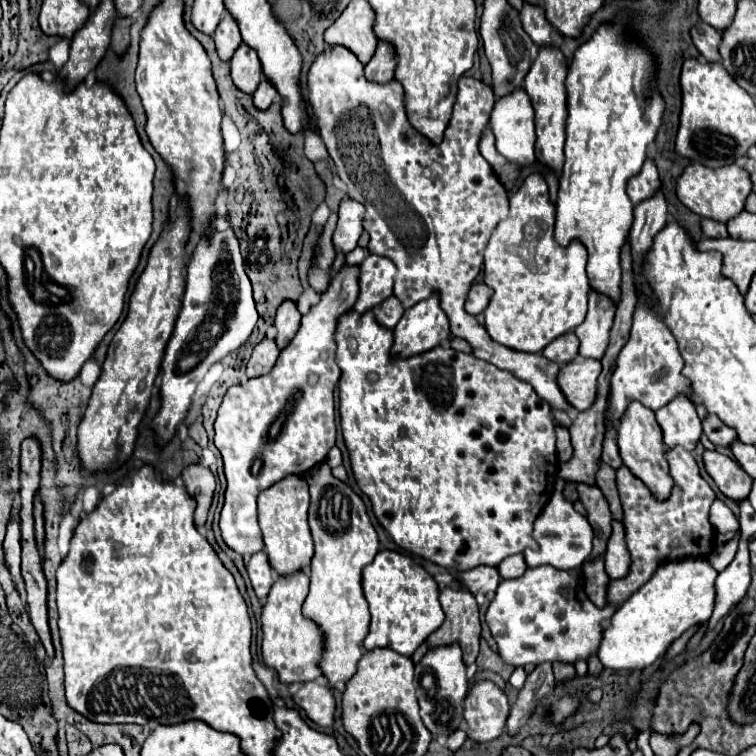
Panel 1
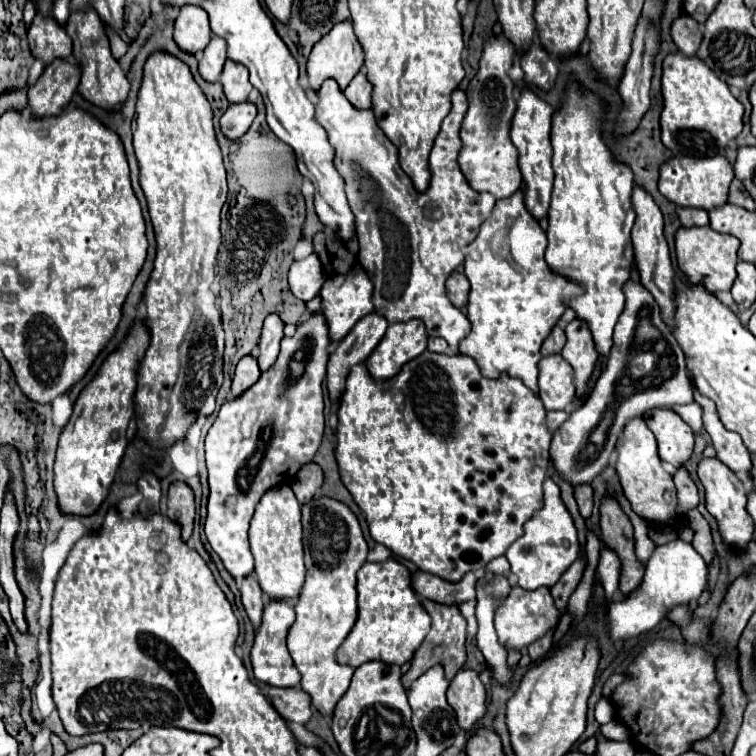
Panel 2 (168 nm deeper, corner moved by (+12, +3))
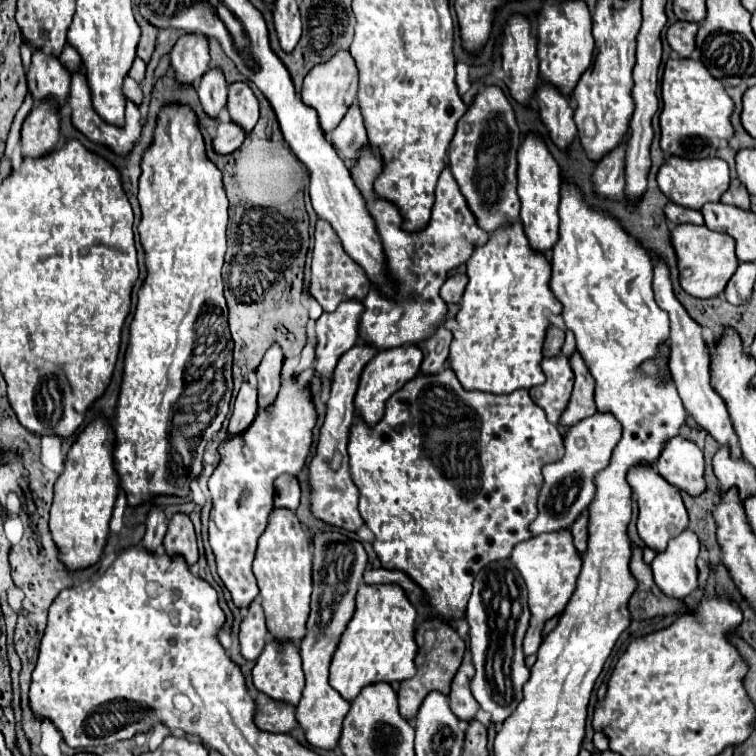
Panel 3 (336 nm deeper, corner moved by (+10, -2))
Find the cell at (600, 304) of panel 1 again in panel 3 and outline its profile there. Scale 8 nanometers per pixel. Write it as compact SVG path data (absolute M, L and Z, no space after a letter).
M574 351L570 355L570 367L576 375L574 391L570 397L570 403L566 411L562 413L560 425L568 427L578 423L584 417L590 417L590 413L596 413L596 403L594 403L594 379L590 377L590 369L586 363L582 363L582 355Z

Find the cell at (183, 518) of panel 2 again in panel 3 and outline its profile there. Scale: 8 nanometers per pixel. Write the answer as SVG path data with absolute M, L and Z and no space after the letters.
M176 513L170 523L164 537L166 553L180 555L186 559L188 565L198 561L198 545L196 545L196 533L190 517L186 513Z

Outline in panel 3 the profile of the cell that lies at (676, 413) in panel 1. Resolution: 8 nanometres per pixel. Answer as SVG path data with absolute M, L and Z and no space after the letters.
M676 435L670 437L670 441L666 441L656 461L656 469L668 483L690 495L700 495L706 487L702 479L704 473L702 449L686 437Z

